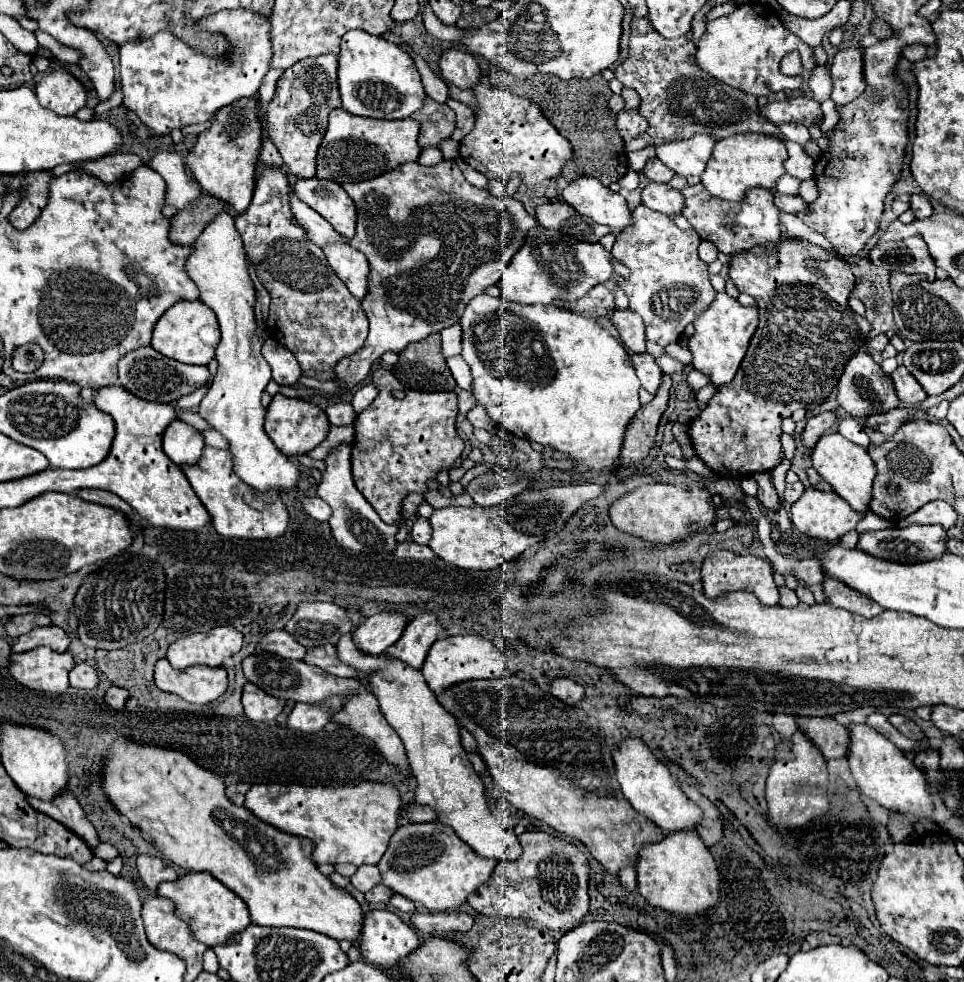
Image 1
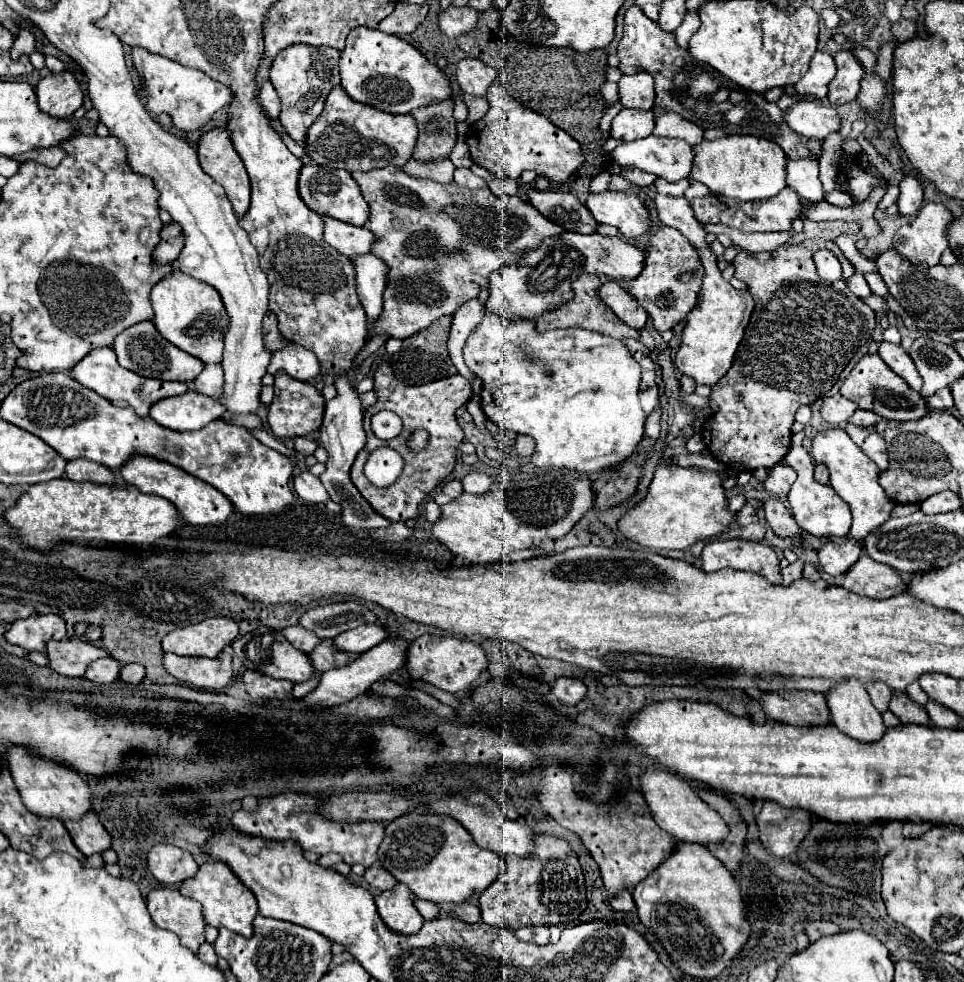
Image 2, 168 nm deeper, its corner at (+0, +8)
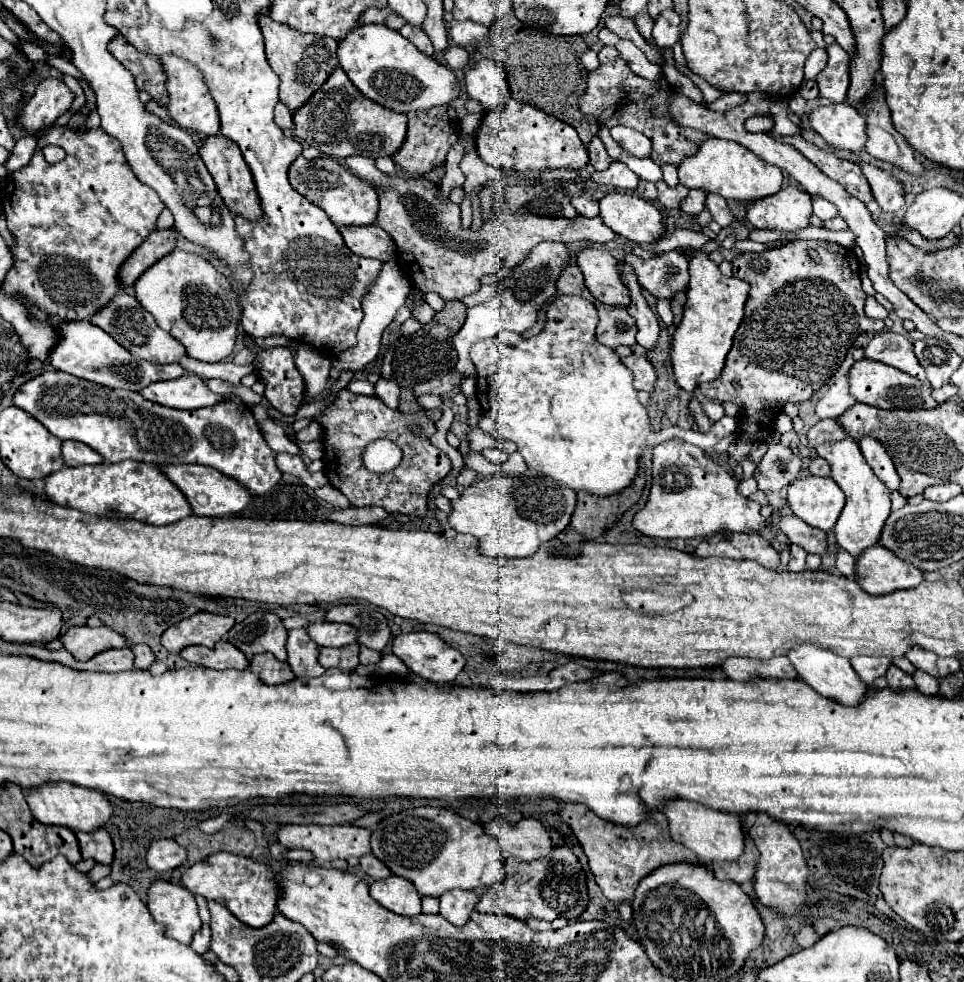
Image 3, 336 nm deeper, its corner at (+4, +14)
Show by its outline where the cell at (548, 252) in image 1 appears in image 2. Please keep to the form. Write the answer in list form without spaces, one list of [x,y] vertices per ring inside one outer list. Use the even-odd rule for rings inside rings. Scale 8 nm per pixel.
[[[562,232],[558,238],[544,238],[538,248],[526,250],[522,258],[516,258],[502,266],[502,270],[496,270],[490,276],[490,298],[486,308],[500,314],[506,322],[516,318],[536,320],[540,312],[564,304],[574,296],[574,278],[582,274],[604,274],[612,280],[630,280],[641,273],[644,258],[641,249],[618,236],[582,236],[578,232]]]

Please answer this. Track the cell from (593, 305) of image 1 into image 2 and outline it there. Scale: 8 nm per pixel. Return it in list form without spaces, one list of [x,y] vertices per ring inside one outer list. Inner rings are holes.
[[[582,274],[582,278],[578,278],[574,282],[574,298],[570,302],[564,302],[562,306],[556,306],[554,310],[546,310],[546,314],[540,314],[536,324],[538,330],[552,330],[552,328],[570,328],[570,326],[582,326],[600,334],[608,334],[612,338],[624,340],[624,338],[636,338],[638,340],[638,330],[632,330],[630,326],[626,326],[622,320],[618,320],[618,316],[598,298],[598,276],[596,274]]]

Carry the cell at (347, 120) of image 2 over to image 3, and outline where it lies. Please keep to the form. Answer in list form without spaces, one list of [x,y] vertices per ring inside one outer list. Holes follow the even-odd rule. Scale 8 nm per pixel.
[[[340,66],[328,76],[322,88],[318,88],[302,108],[298,108],[298,112],[292,112],[292,116],[294,134],[308,146],[322,150],[326,156],[336,160],[344,160],[354,154],[372,160],[392,156],[398,150],[398,144],[406,138],[406,116],[390,112],[378,102],[362,96]]]

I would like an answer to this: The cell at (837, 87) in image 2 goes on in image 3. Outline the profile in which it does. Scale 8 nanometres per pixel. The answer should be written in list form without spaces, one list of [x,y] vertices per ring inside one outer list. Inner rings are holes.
[[[838,42],[828,44],[826,52],[828,52],[828,64],[816,76],[820,96],[830,102],[844,102],[848,84],[850,84],[850,74],[848,74],[850,56],[848,56],[848,52],[842,52]]]

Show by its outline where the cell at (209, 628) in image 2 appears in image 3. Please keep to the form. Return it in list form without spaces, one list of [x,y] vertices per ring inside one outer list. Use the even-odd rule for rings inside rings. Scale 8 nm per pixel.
[[[198,612],[174,626],[170,626],[162,634],[162,646],[168,652],[180,652],[186,646],[198,644],[214,648],[214,644],[234,626],[234,618],[218,616],[210,612]]]

